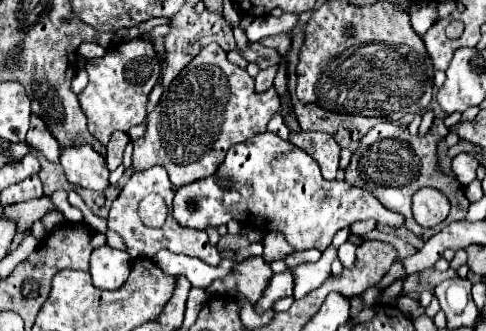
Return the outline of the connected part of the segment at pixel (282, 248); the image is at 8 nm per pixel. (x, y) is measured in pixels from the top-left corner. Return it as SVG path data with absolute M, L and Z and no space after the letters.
M278 232L266 234L266 238L264 238L264 254L262 254L266 264L272 264L274 260L284 260L290 254L294 254L294 248L282 238L282 234L278 234Z

